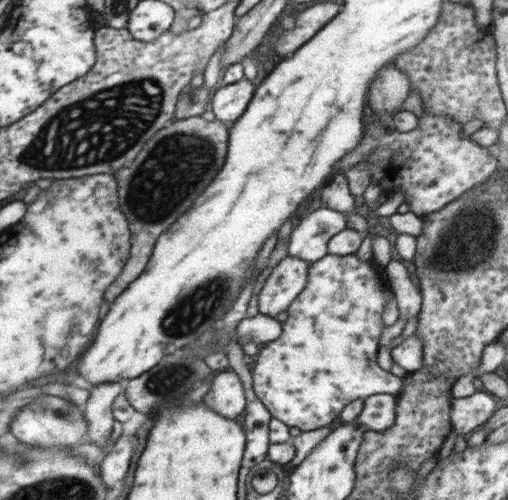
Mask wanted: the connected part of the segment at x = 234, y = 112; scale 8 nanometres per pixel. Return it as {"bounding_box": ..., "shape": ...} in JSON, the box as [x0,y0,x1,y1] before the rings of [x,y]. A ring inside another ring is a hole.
{"bounding_box":[211,77,255,122],"shape":[[[245,77],[214,88],[211,107],[216,119],[222,122],[237,121],[250,104],[255,90],[253,82]]]}

